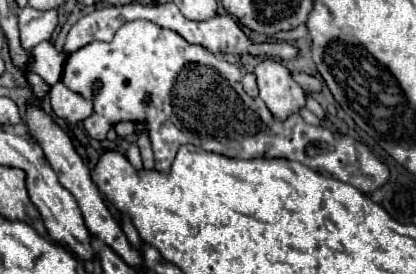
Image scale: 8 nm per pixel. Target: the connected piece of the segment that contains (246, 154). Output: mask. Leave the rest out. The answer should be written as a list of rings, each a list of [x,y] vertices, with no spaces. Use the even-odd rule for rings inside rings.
[[[145,20],[125,22],[111,42],[91,42],[81,50],[69,54],[61,82],[69,90],[93,102],[93,114],[83,120],[83,126],[91,138],[103,142],[105,134],[121,120],[135,122],[137,134],[147,132],[155,152],[155,170],[161,174],[167,174],[171,170],[173,158],[183,144],[193,144],[207,152],[241,160],[251,158],[297,160],[315,172],[329,174],[341,182],[355,186],[363,194],[373,194],[389,180],[389,168],[363,142],[347,134],[331,132],[323,126],[309,126],[299,114],[291,114],[285,120],[273,118],[273,114],[269,112],[269,108],[261,98],[249,98],[245,94],[245,90],[241,88],[241,70],[235,64],[229,64],[225,60],[219,60],[217,64],[215,54],[211,54],[203,46],[193,46],[185,42],[177,32],[159,28],[153,22]],[[97,80],[103,86],[97,94],[91,96],[91,86]]]

